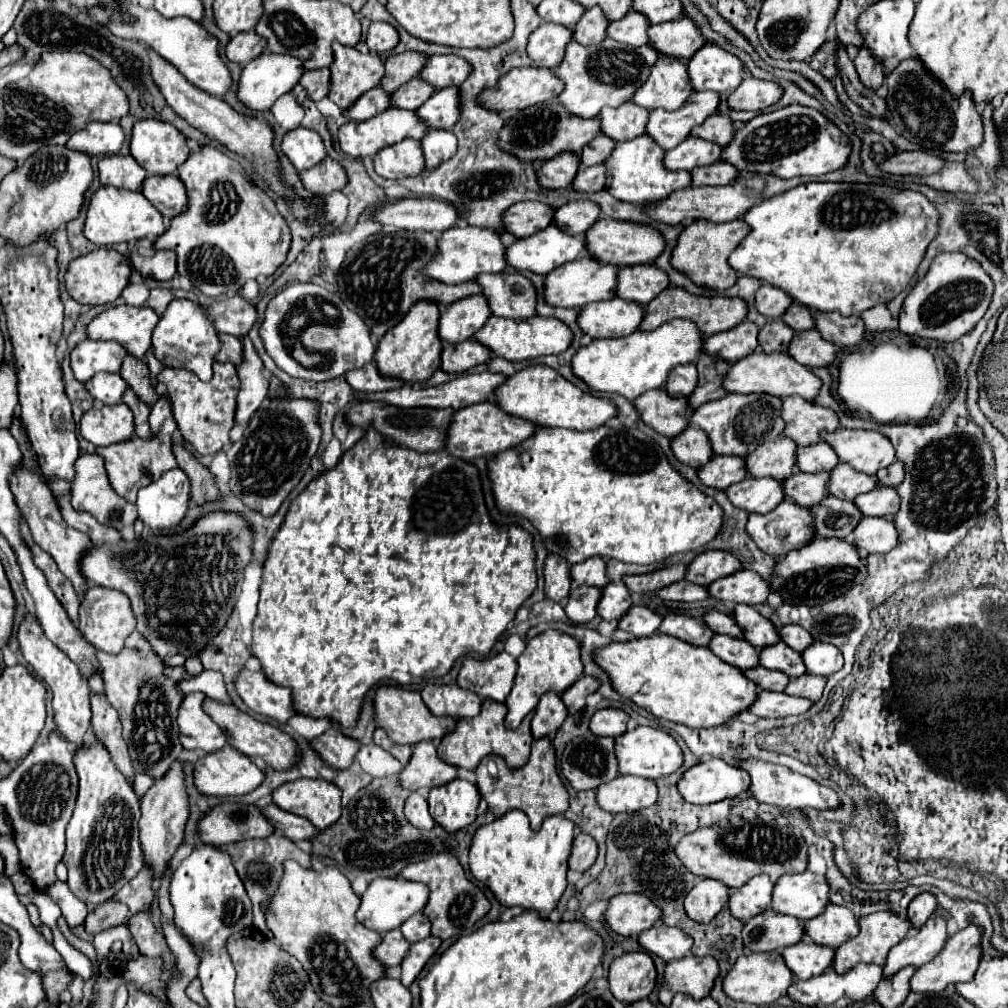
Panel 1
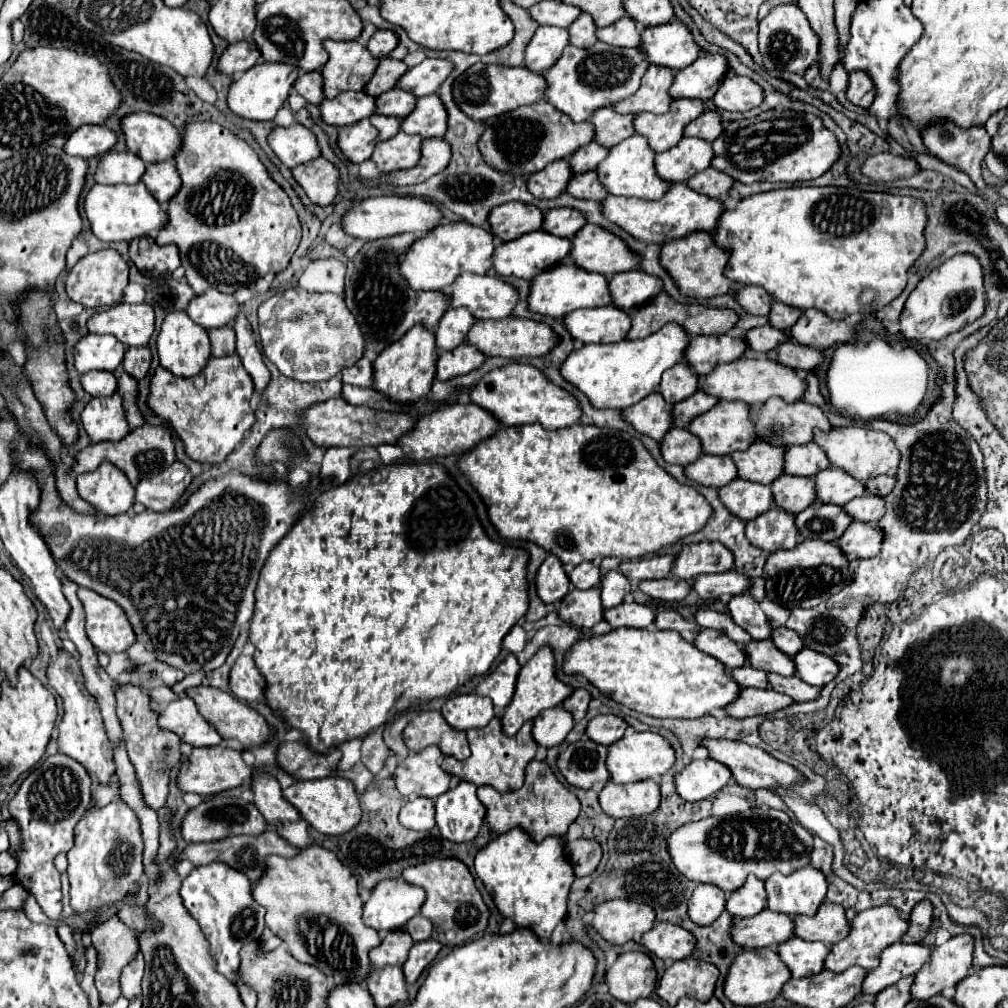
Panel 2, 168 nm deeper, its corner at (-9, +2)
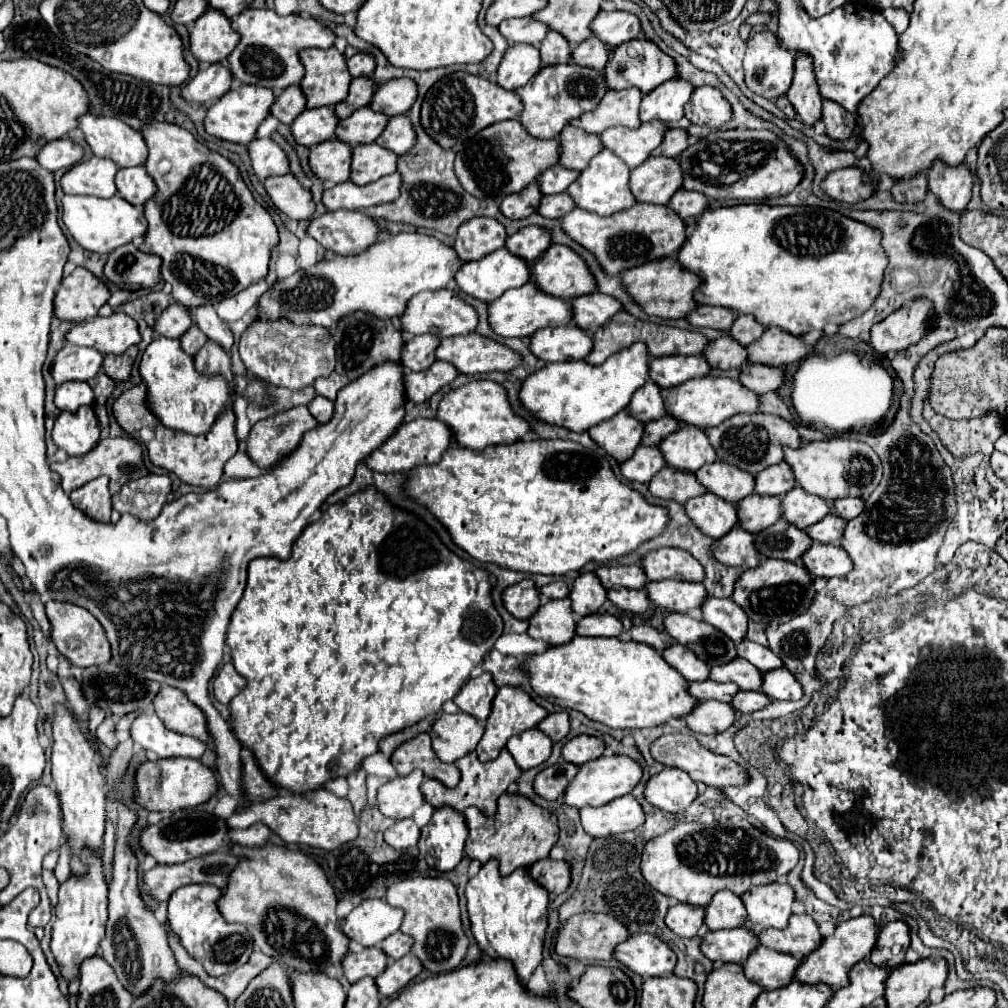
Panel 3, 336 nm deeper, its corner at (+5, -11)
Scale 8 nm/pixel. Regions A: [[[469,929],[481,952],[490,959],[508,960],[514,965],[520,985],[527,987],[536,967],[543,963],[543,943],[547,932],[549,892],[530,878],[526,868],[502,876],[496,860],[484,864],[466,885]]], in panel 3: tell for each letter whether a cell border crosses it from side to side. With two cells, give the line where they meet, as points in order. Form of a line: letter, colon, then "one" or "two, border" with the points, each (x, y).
A: one

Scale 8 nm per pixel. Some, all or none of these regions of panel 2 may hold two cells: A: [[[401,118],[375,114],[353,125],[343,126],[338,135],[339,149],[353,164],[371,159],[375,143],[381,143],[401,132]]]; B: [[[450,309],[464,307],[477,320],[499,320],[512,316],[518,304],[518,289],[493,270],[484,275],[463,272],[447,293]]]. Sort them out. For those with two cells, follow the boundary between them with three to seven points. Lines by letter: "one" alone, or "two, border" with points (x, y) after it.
A: one
B: one

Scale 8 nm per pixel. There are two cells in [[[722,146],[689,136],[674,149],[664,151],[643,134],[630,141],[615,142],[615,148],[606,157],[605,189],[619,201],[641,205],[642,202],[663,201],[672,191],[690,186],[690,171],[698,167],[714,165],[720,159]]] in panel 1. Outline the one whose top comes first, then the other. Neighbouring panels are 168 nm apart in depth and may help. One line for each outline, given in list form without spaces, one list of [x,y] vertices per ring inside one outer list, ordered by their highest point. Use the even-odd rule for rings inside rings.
[[[643,134],[630,141],[615,142],[615,148],[606,157],[605,189],[619,201],[641,205],[642,202],[663,201],[672,191],[690,186],[690,172],[671,171],[663,165],[664,149]]]
[[[689,136],[674,149],[664,153],[663,165],[671,171],[690,172],[698,167],[714,165],[720,159],[722,146]]]

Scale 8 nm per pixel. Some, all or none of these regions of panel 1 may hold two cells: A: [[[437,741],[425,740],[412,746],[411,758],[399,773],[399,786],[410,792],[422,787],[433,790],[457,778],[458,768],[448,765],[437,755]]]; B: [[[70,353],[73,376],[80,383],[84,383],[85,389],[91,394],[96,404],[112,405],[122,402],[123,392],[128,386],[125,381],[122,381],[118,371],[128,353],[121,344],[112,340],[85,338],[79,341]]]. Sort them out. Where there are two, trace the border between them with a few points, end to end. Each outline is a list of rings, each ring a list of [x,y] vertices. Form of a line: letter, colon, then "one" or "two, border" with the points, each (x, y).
A: one
B: two, border (117, 372), (96, 372), (85, 383)

